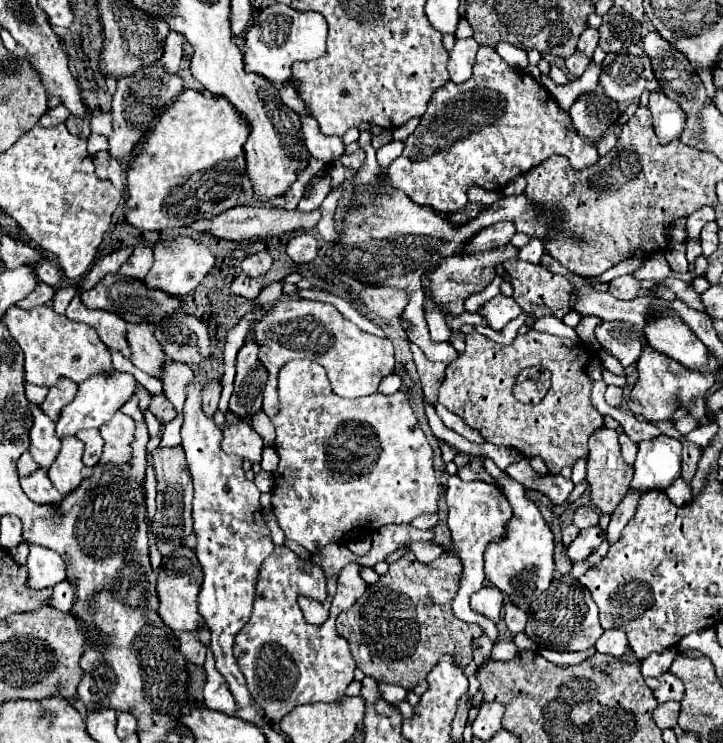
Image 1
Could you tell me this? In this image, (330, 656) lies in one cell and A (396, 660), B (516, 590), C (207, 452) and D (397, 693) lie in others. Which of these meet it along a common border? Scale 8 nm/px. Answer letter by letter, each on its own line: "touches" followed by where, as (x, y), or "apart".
A: touches (341, 635)
B: apart
C: touches (243, 626)
D: apart

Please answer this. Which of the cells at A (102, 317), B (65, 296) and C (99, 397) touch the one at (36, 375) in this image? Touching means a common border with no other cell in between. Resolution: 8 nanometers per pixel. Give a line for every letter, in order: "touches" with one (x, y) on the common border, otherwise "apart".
A: touches (91, 327)
B: touches (55, 310)
C: touches (96, 373)

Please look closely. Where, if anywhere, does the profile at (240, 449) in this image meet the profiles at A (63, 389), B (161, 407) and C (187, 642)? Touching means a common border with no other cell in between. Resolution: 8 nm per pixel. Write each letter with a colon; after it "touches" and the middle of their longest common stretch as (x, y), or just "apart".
A: apart
B: apart
C: apart

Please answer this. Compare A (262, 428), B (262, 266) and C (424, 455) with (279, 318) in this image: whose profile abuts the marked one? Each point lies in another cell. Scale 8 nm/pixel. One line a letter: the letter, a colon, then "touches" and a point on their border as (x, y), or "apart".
A: touches (266, 415)
B: apart
C: touches (327, 379)

